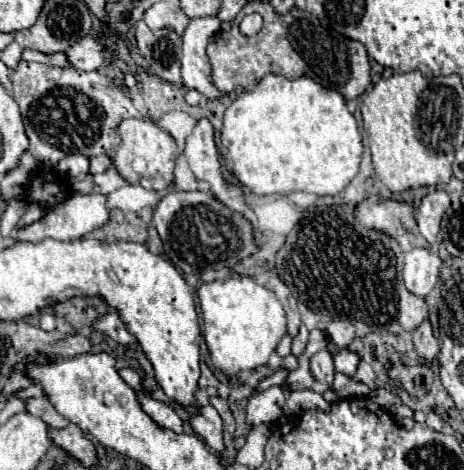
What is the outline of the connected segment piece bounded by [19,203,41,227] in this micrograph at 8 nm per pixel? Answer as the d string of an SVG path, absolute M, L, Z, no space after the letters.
M31 203L31 205L29 205L29 209L25 211L25 215L21 217L21 221L19 221L19 227L23 227L23 225L29 225L29 223L37 221L39 217L41 217L41 207L39 207L37 203Z

